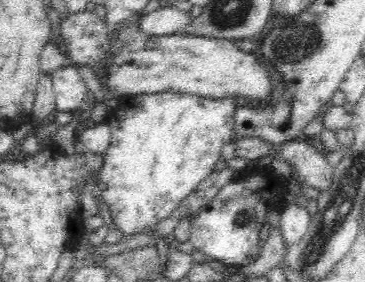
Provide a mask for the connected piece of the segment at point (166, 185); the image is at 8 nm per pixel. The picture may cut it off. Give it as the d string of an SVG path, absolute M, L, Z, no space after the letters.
M159 92L155 94L141 93L138 95L125 95L119 97L118 107L111 111L109 119L106 121L111 128L112 137L110 145L103 154L103 162L101 165L100 173L95 178L96 182L96 195L99 199L105 201L109 207L111 218L117 229L123 233L123 237L129 237L136 234L147 235L148 229L151 231L160 223L160 221L168 219L175 209L179 209L181 202L191 192L195 192L197 186L213 172L215 162L220 159L221 148L225 144L233 141L235 138L233 130L233 117L238 106L232 98L201 98L200 96L193 96L192 94L183 94L182 92Z

